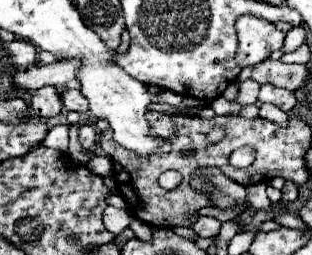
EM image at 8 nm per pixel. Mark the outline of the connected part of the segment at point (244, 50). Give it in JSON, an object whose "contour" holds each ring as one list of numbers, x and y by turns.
{"contour":[[240,16,236,20,236,34,236,62,242,68,266,60,274,50,280,50,284,42,284,32,280,32,272,22,260,20,256,16]]}

